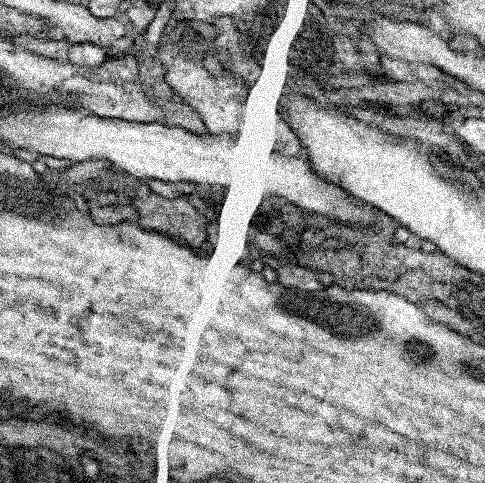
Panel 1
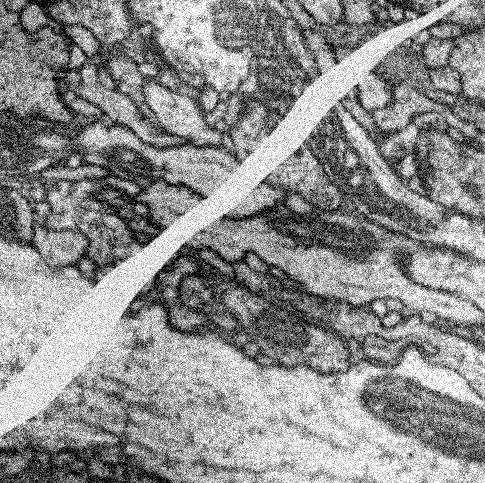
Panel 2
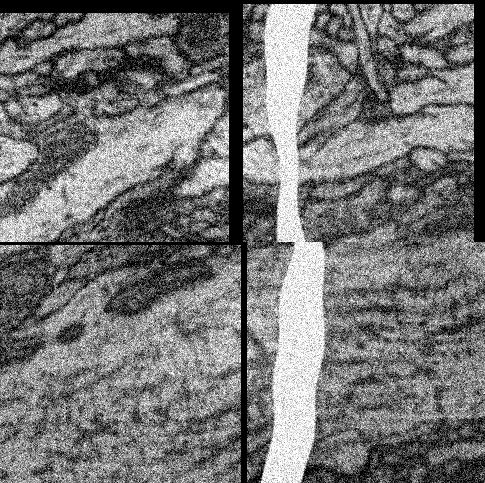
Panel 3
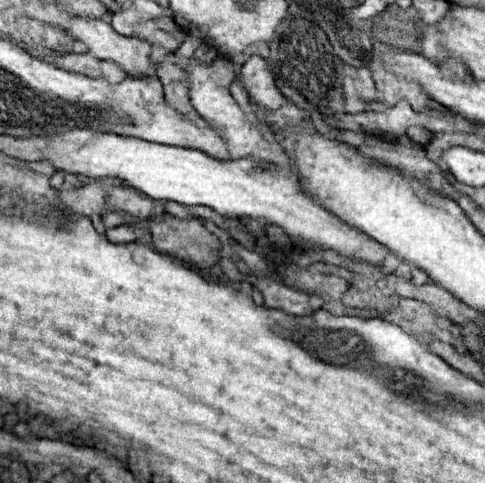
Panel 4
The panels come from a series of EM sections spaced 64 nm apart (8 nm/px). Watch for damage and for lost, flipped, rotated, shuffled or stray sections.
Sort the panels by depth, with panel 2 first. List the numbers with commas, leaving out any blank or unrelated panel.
2, 4, 1, 3

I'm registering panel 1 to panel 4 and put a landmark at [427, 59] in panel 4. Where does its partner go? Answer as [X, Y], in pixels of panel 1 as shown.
[437, 32]

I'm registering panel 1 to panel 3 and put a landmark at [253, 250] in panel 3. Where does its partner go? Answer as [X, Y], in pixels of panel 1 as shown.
[252, 273]

